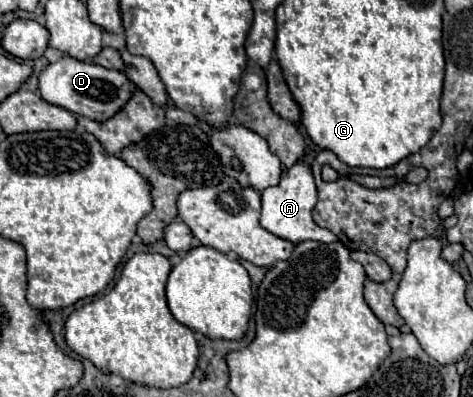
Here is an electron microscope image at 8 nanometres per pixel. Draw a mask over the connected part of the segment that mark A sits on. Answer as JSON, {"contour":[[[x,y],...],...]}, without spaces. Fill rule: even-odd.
{"contour":[[[299,159],[291,169],[283,171],[281,181],[273,187],[263,189],[263,209],[261,209],[261,225],[281,237],[287,239],[291,243],[301,243],[301,241],[321,241],[321,243],[335,243],[337,235],[333,235],[329,229],[319,227],[313,217],[311,211],[317,203],[317,187],[315,187],[315,179],[313,179],[313,171],[311,165],[305,163],[305,159]]]}

